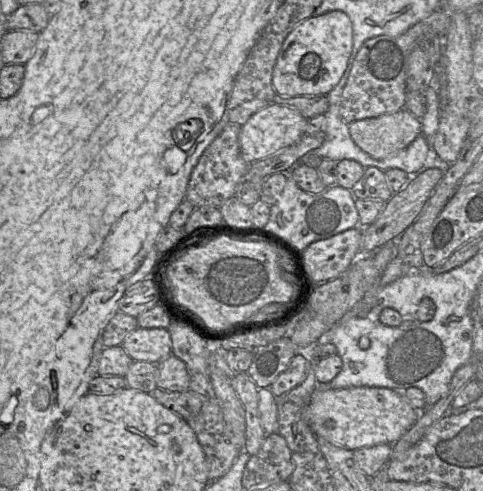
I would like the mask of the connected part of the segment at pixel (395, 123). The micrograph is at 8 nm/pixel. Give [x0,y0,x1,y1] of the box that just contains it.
[349,108,422,159]

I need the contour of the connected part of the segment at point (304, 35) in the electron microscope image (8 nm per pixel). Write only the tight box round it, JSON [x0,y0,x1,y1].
[272,11,353,97]

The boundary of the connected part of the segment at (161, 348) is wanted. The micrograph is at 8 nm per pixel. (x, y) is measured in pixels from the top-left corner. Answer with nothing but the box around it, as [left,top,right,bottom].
[121,327,172,364]

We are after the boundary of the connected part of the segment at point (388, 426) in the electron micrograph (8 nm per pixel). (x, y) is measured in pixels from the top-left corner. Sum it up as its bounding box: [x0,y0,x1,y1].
[304,386,417,451]

